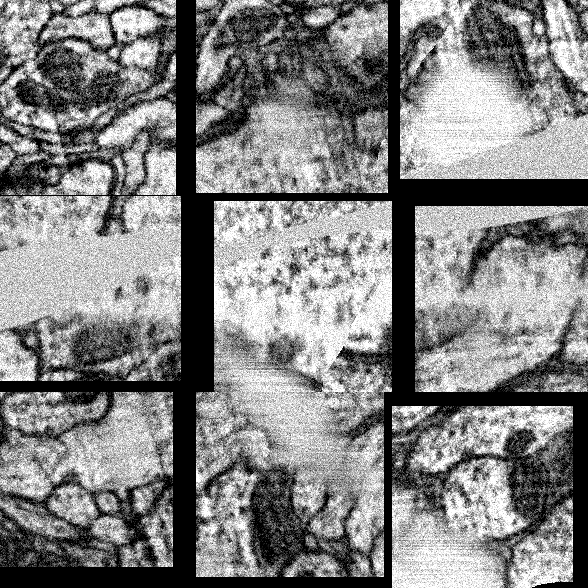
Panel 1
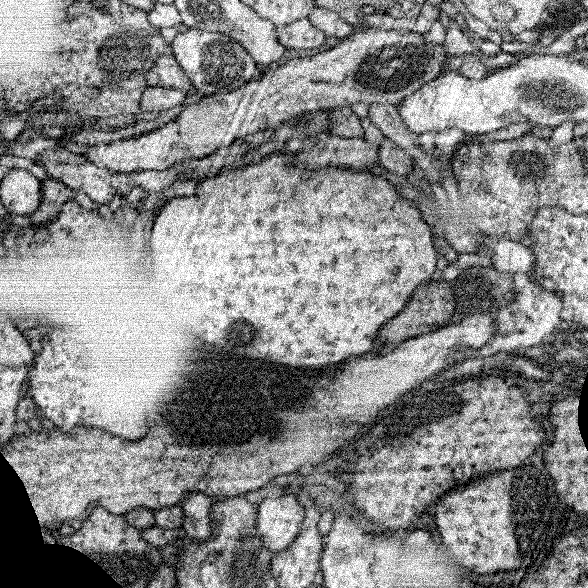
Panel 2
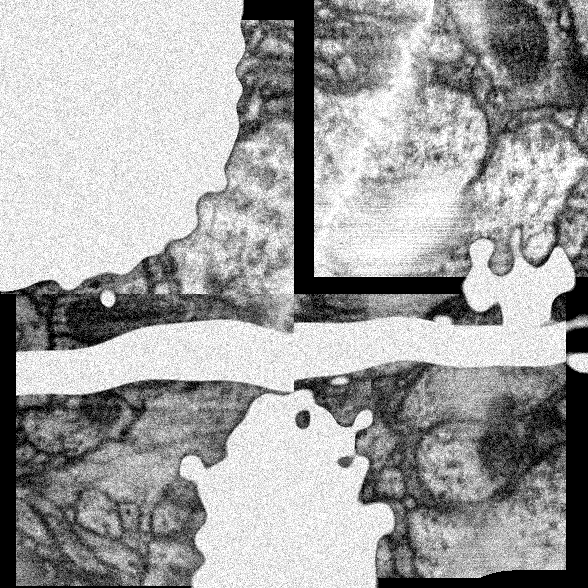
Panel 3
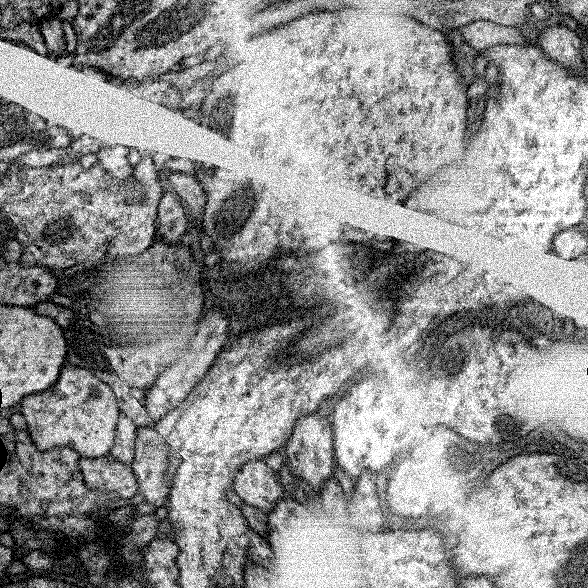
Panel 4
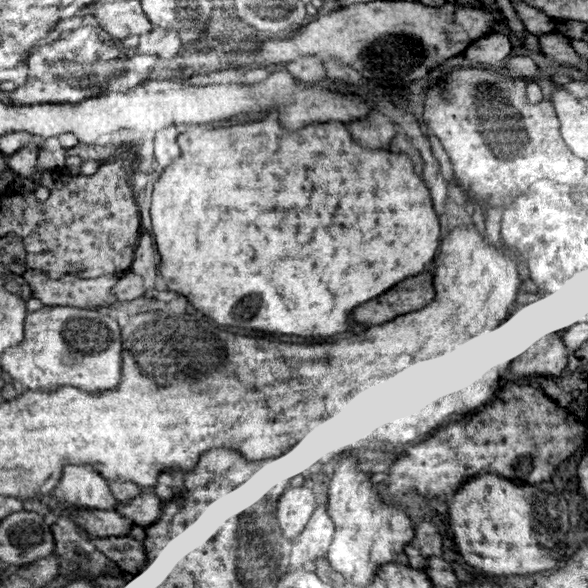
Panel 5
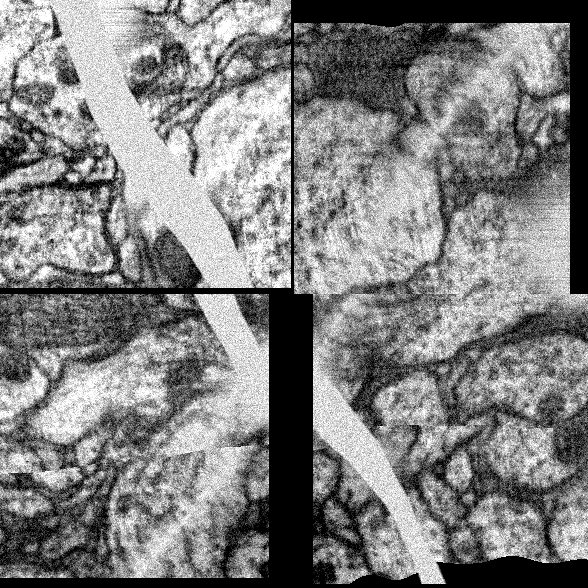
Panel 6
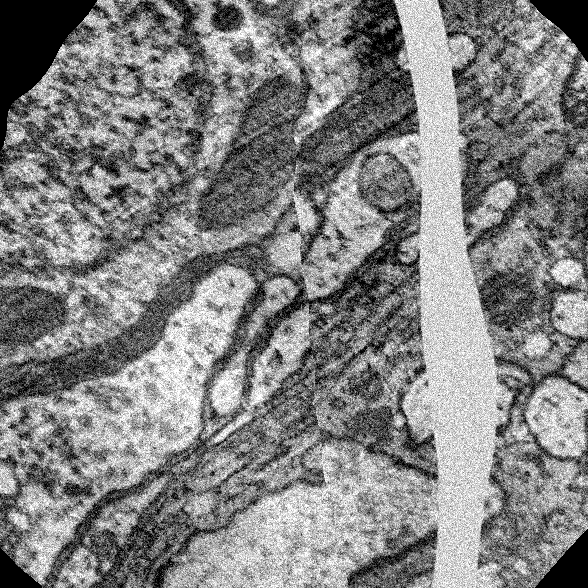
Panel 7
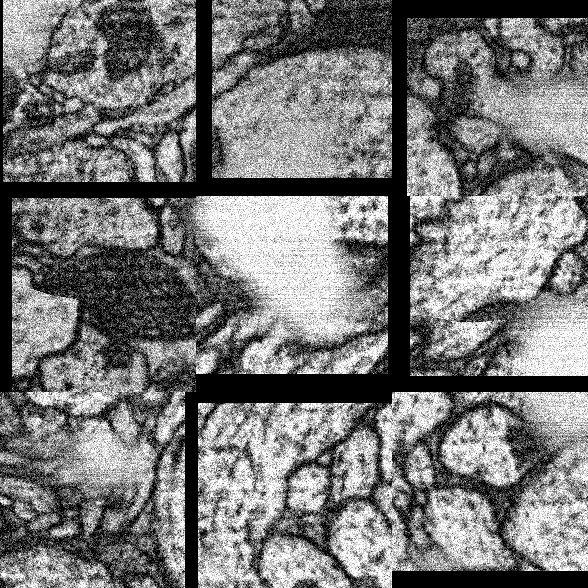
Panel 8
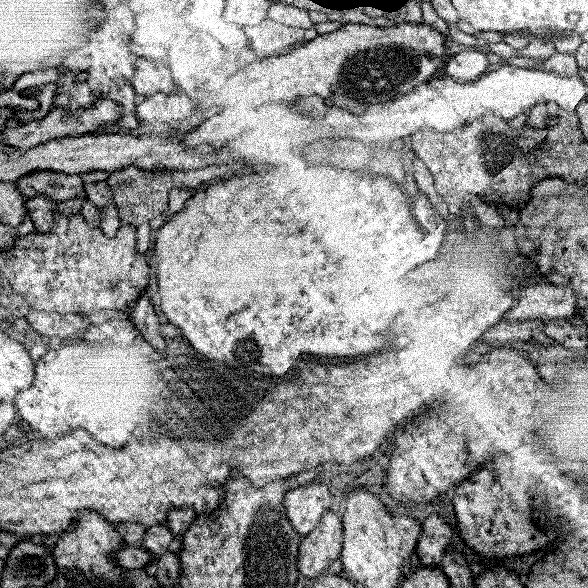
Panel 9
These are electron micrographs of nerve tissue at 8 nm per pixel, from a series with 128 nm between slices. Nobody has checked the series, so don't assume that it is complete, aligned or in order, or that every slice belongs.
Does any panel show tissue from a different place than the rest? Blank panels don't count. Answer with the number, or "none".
7

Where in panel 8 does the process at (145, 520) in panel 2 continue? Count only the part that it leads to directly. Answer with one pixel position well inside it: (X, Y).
(128, 430)

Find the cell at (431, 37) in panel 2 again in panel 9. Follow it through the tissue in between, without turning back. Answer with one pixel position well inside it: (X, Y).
(415, 16)

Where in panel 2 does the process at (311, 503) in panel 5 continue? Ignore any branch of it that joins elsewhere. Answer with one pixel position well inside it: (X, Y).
(279, 518)

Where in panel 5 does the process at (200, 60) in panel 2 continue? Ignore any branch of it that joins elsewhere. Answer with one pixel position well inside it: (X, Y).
(169, 6)

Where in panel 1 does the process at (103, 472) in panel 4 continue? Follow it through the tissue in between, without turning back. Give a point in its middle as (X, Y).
(70, 502)

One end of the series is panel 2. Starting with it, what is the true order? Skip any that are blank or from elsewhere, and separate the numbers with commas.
2, 9, 5, 1, 3, 6, 8, 4

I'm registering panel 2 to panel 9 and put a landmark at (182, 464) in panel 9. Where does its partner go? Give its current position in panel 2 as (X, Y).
(185, 442)

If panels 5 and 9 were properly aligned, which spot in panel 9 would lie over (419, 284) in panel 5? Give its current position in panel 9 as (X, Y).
(430, 275)

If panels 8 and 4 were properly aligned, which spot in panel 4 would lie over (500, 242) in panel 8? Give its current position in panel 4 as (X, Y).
(488, 226)

